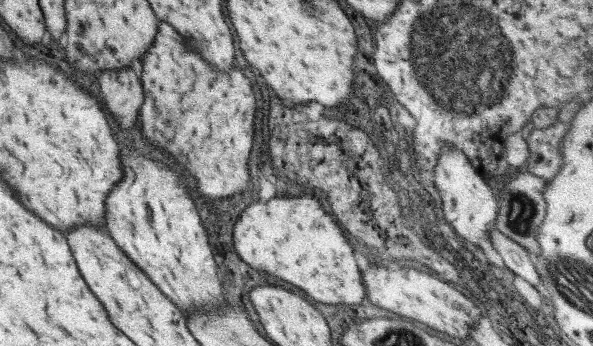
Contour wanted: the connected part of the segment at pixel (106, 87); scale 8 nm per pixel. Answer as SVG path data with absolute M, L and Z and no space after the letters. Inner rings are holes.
M127 66L123 70L104 70L98 78L100 98L108 112L120 124L120 128L136 128L140 104L144 102L144 91L139 77L139 68Z

